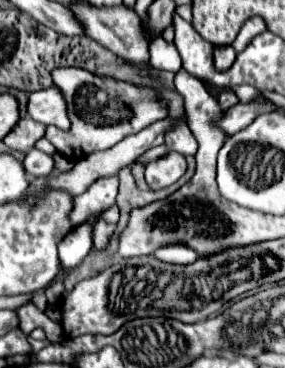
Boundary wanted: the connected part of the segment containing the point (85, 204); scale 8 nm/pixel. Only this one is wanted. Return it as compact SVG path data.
M114 174L98 178L84 194L74 196L74 214L70 216L74 218L74 226L80 226L86 214L90 214L90 210L104 212L110 206L114 206L116 194L118 194L118 176Z

